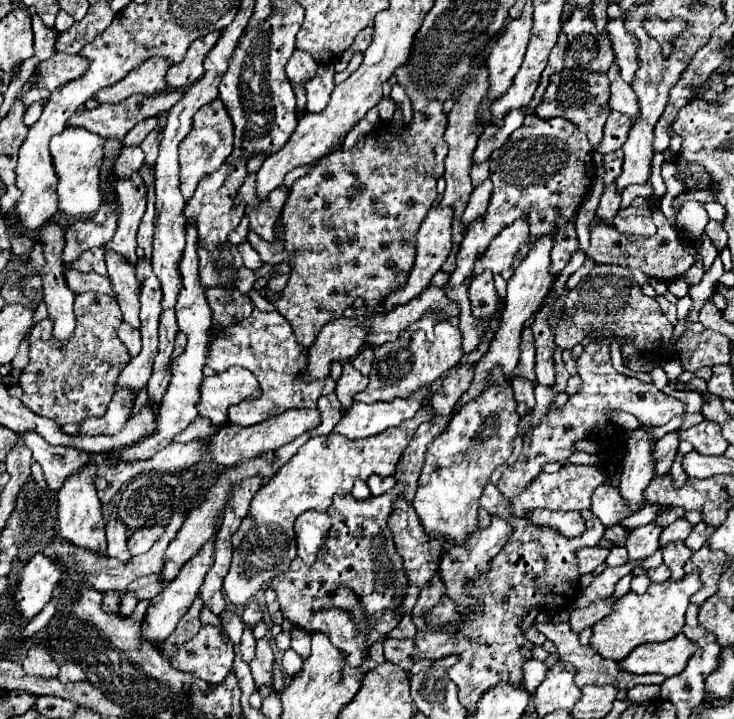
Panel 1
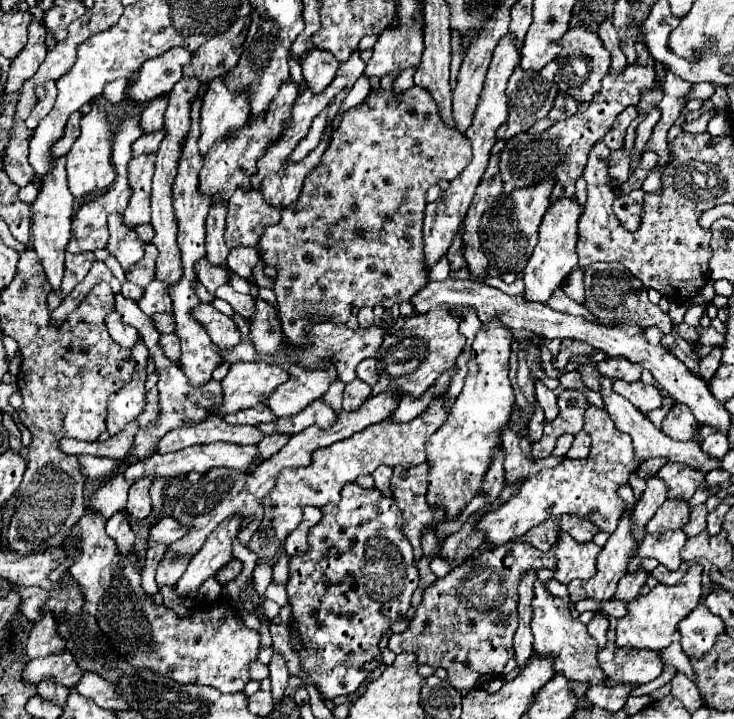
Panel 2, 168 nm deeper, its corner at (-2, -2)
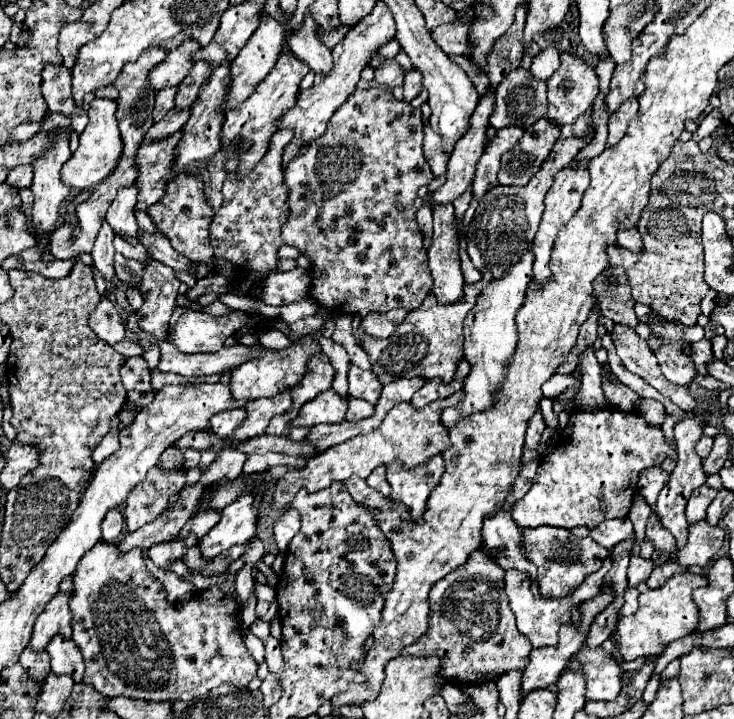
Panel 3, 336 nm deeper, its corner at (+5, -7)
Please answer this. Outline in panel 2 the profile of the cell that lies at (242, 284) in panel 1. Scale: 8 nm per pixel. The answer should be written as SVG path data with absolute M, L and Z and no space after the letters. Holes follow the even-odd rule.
M201 259L197 263L197 273L199 273L199 281L207 287L207 291L213 295L217 287L221 285L227 285L229 283L229 275L231 271L227 271L225 267L215 267L215 265L209 265L207 259Z

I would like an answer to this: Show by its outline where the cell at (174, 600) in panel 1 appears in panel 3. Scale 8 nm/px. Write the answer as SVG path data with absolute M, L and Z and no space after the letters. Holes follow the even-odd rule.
M244 492L242 496L238 496L238 500L234 500L222 510L220 522L198 542L202 556L206 560L218 556L234 544L244 544L256 536L258 518L252 506L254 494Z

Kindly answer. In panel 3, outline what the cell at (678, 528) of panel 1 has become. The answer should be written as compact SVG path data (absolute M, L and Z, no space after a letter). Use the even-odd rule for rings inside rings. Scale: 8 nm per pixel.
M702 486L702 488L696 488L688 500L688 506L686 506L686 518L688 522L700 522L706 518L706 508L710 506L710 502L714 500L714 496L718 494L718 490L710 488L710 486Z

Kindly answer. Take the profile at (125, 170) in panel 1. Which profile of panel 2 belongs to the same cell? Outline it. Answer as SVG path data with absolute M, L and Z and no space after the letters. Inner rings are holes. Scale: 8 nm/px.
M163 131L141 135L137 139L137 143L133 143L133 155L151 155L151 153L155 153L161 139L163 139Z

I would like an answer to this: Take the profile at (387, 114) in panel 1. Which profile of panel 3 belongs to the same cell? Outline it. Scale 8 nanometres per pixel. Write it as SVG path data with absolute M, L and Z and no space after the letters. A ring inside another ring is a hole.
M384 60L382 64L378 64L378 68L374 70L374 80L382 82L386 86L400 86L400 82L404 82L404 70L396 60Z

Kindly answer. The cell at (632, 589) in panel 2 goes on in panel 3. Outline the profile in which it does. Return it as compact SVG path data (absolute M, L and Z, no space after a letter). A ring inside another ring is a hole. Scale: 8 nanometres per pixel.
M634 554L634 556L630 558L628 584L630 584L630 586L636 586L636 584L644 582L644 580L650 576L650 572L652 572L652 568L654 568L654 566L656 566L656 564L654 564L654 560L652 560L652 558L644 560L644 558L640 558L638 554Z

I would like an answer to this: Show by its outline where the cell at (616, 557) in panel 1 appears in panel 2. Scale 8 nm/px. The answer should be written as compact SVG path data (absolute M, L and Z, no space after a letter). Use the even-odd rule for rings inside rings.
M681 529L677 531L669 531L665 535L661 535L659 539L653 537L653 535L647 535L643 539L643 543L639 545L637 549L637 559L643 559L643 557L653 557L657 559L661 565L665 565L667 569L673 569L677 571L679 565L681 565L681 557L679 557L679 551L681 547L685 545L687 537Z

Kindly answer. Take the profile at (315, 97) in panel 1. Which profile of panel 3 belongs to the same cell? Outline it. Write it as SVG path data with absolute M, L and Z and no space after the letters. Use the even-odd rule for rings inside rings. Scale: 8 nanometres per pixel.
M306 12L306 24L292 32L288 38L288 46L292 54L304 60L314 72L330 72L332 68L332 54L330 50L318 40L318 32L314 32L314 20L310 20L310 12Z

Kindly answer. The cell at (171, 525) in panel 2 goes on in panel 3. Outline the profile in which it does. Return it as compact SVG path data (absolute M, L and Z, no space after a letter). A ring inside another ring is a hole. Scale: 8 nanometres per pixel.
M202 508L192 520L190 524L186 524L180 532L180 536L184 536L186 532L196 534L196 538L202 538L206 532L210 532L210 528L220 520L220 512L210 512L208 508Z

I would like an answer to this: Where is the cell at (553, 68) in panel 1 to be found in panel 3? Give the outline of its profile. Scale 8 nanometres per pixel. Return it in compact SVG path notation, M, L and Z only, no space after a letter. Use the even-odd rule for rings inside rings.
M512 70L502 84L496 88L496 106L494 106L494 116L490 118L490 126L494 126L496 130L504 128L504 126L512 126L518 122L518 126L528 128L534 122L538 122L540 118L546 116L546 108L548 108L548 100L546 100L546 82L536 80L530 70Z

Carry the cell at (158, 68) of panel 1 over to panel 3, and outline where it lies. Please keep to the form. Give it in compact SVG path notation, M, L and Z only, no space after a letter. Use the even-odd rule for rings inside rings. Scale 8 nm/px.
M186 40L182 46L170 50L168 58L150 70L148 80L152 88L162 90L168 86L178 86L186 78L186 72L190 72L194 64L194 54L198 50L200 44L196 40Z

